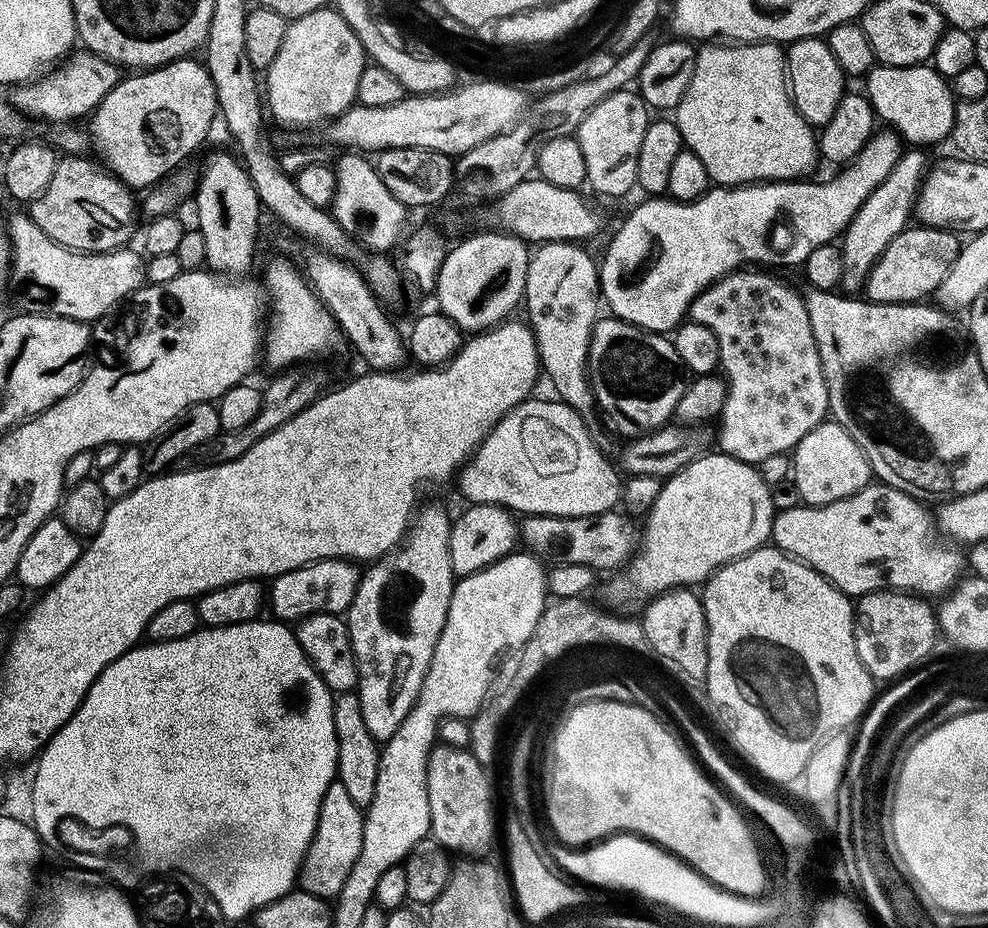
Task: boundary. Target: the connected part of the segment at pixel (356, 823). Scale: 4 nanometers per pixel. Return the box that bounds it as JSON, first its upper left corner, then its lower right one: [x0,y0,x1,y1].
[299,782,364,898]

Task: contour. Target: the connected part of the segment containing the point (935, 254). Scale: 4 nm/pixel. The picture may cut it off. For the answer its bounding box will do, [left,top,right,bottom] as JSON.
[863,226,962,304]

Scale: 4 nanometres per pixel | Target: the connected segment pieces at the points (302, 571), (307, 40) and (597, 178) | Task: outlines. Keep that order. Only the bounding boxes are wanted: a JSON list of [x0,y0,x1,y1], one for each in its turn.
[[270,560,361,622],[266,6,365,128],[574,90,650,196]]

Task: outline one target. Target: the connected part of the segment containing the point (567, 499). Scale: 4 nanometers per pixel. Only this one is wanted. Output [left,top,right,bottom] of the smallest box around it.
[456,396,623,517]

